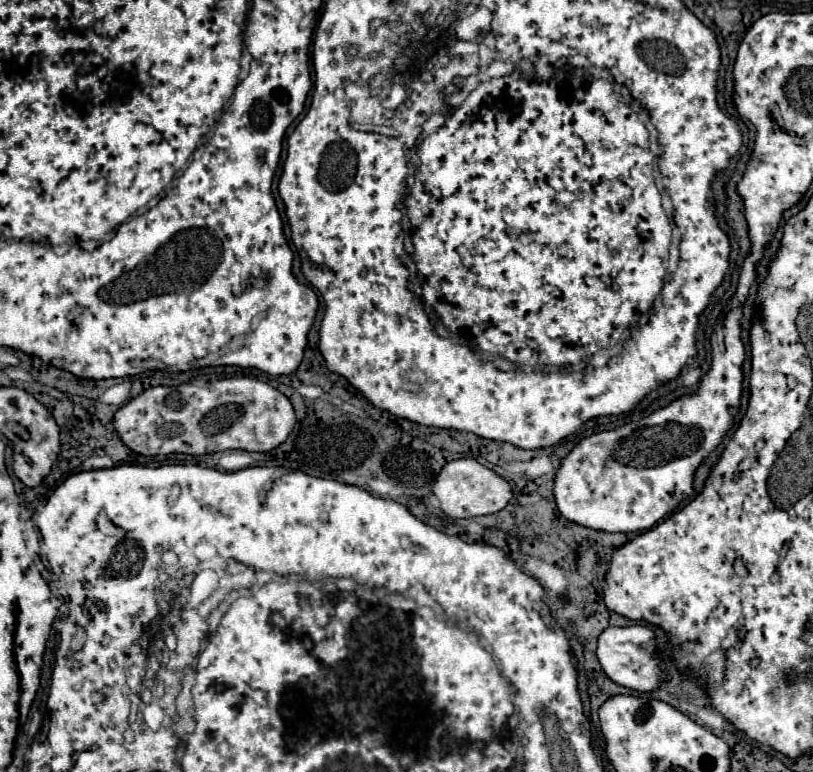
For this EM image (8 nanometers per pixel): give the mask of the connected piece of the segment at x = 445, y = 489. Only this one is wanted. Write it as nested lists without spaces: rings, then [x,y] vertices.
[[[456,459],[446,463],[436,477],[432,493],[438,499],[440,509],[452,519],[468,519],[468,517],[498,513],[512,499],[510,485],[492,469],[480,465],[476,459]]]

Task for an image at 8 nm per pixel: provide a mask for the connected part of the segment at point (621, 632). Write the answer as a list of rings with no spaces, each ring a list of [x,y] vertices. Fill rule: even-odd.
[[[644,625],[630,627],[608,627],[598,637],[598,661],[602,671],[618,685],[634,691],[654,691],[662,683],[660,663],[652,657],[654,651],[654,633]]]

